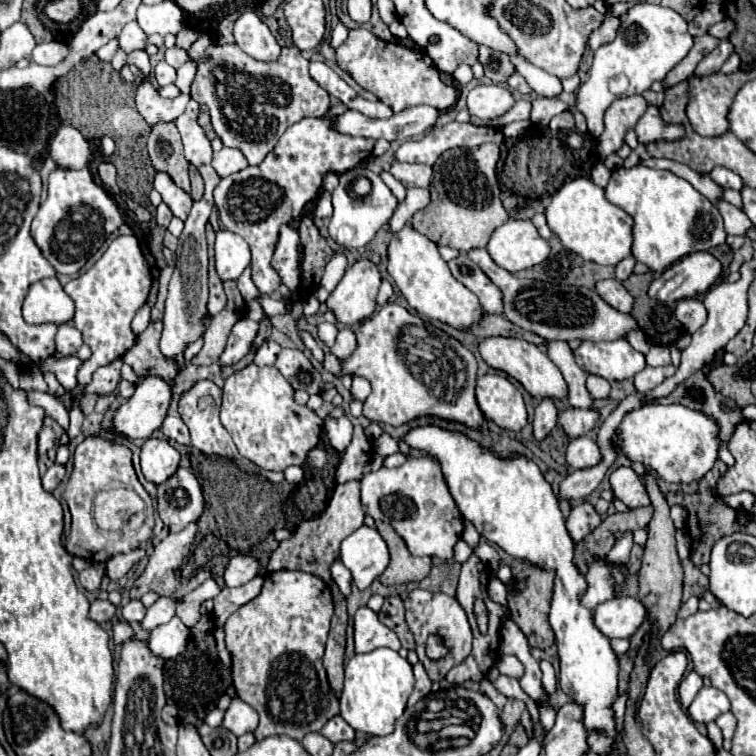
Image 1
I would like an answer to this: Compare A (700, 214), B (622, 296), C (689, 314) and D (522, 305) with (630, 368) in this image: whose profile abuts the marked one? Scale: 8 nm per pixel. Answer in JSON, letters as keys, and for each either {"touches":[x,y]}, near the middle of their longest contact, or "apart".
{"A":"apart","B":"apart","C":"apart","D":{"touches":[603,340]}}

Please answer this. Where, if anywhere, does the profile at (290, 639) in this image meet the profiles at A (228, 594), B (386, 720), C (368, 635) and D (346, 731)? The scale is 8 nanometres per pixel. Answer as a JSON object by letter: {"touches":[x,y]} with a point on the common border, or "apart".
{"A":{"touches":[230,615]},"B":{"touches":[339,706]},"C":"apart","D":{"touches":[328,720]}}

